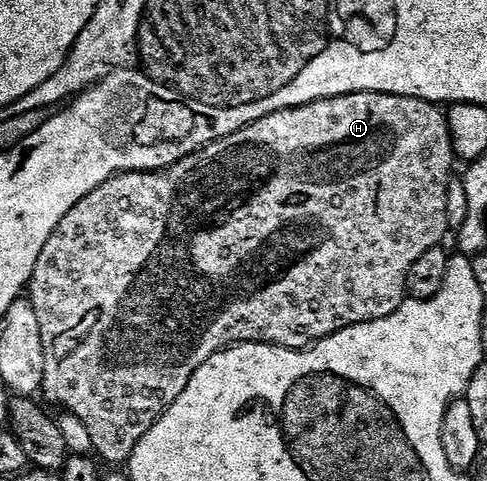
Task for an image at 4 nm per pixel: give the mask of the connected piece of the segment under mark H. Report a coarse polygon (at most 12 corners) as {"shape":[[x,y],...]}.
{"shape":[[284,107],[87,193],[46,404],[135,445],[215,353],[391,317],[447,115]]}

